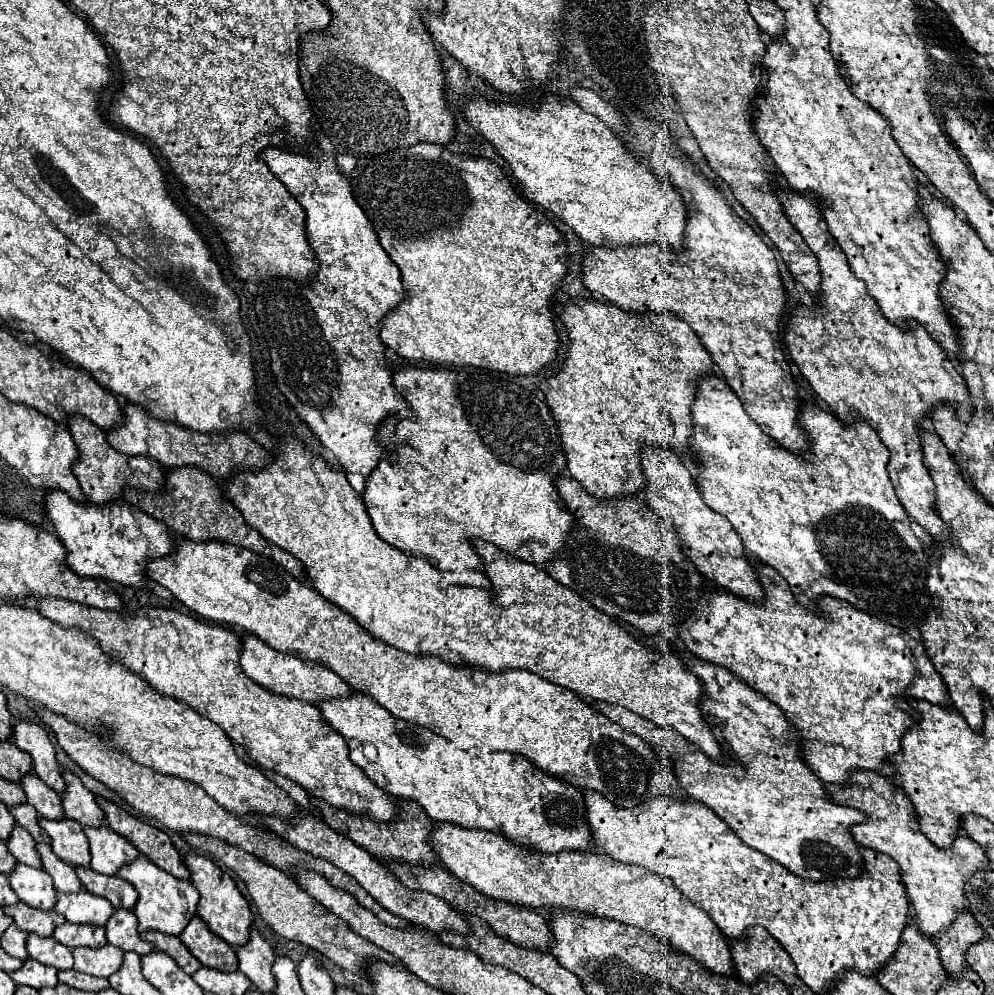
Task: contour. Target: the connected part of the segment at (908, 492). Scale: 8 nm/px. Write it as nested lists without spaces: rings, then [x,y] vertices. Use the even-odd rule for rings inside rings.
[[[781,185],[775,189],[787,219],[793,223],[797,231],[801,231],[805,243],[809,249],[819,257],[819,269],[821,269],[821,299],[815,301],[815,311],[809,311],[805,305],[799,305],[787,323],[785,341],[789,345],[791,357],[805,375],[805,379],[811,383],[815,393],[829,405],[829,409],[837,415],[837,419],[845,425],[853,425],[857,417],[863,417],[863,421],[873,427],[883,441],[883,445],[891,453],[891,465],[889,465],[889,477],[893,481],[895,493],[909,513],[911,519],[915,519],[919,525],[925,527],[925,531],[939,543],[947,543],[953,539],[951,527],[941,521],[937,509],[935,509],[935,483],[923,465],[923,449],[921,449],[921,435],[919,429],[923,429],[923,423],[929,421],[929,413],[937,405],[949,405],[955,411],[955,417],[963,423],[973,419],[973,403],[971,395],[967,391],[967,385],[961,377],[961,373],[955,369],[955,363],[945,355],[945,351],[927,335],[925,329],[915,327],[913,331],[903,331],[895,323],[891,323],[879,309],[877,301],[869,295],[865,281],[861,281],[847,263],[845,253],[841,253],[841,247],[829,233],[821,213],[817,199],[809,193],[789,193]]]

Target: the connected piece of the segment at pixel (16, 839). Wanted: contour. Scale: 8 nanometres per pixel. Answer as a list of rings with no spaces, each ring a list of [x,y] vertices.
[[[15,825],[15,829],[11,831],[11,835],[7,839],[7,849],[19,863],[25,863],[31,867],[41,867],[41,857],[35,851],[35,841],[21,825]]]

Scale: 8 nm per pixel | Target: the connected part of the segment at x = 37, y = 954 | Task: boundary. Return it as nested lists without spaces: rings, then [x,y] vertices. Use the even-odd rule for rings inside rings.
[[[29,935],[27,939],[27,951],[29,957],[37,959],[39,963],[45,963],[55,969],[73,969],[73,957],[71,949],[57,943],[53,937],[39,937],[39,935]]]

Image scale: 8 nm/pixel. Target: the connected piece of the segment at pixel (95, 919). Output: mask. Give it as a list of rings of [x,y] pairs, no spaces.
[[[83,889],[77,893],[59,893],[53,911],[61,913],[71,923],[105,925],[109,913],[113,913],[113,905],[107,899]]]

